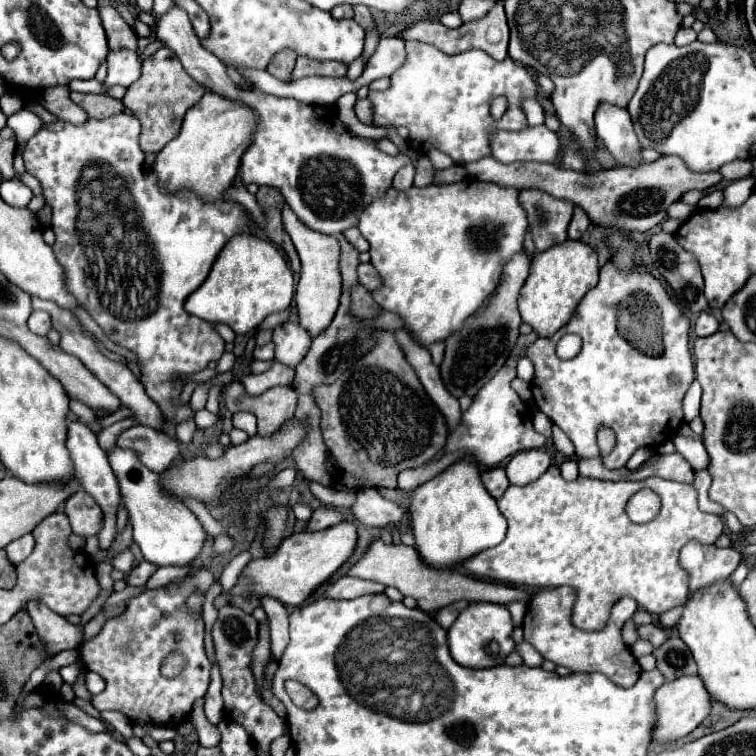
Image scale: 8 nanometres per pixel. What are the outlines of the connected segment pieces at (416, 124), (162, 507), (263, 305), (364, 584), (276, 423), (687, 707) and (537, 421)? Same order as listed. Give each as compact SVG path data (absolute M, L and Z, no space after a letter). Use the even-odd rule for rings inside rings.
M406 42L406 62L394 72L390 78L390 88L384 92L370 92L368 100L374 104L374 126L406 126L410 130L410 146L412 150L422 154L422 148L438 148L448 154L456 164L468 164L480 160L482 156L490 156L490 134L496 130L518 132L524 130L526 114L522 110L522 100L536 98L538 84L530 70L520 66L518 62L506 58L496 62L482 50L468 50L462 54L448 56L438 48L422 42ZM496 96L508 98L508 110L500 120L490 116L490 100Z
M116 446L108 454L108 462L120 482L120 494L134 528L134 542L140 546L142 556L154 566L190 566L190 562L200 556L208 538L196 514L172 496L166 496L158 484L158 474L140 464L132 450Z
M234 236L216 258L204 284L186 298L186 312L206 320L228 324L236 334L256 330L272 312L286 310L294 296L294 276L282 254L256 236Z
M338 578L334 584L330 584L324 592L324 598L330 600L350 600L356 596L364 596L364 594L378 594L384 592L384 586L378 582L370 582L370 580L362 580L362 578Z
M234 382L222 388L226 410L252 412L258 418L258 434L272 434L280 428L296 410L296 390L292 386L274 386L260 396L248 396L236 390Z
M698 674L694 676L682 676L674 682L666 682L662 688L656 690L656 728L654 728L654 740L658 742L670 742L678 740L686 734L690 734L700 722L704 722L712 708L712 698L706 692L706 686L702 684L702 678Z
M537 410L537 412L534 415L533 425L534 425L534 428L537 432L546 436L546 438L551 437L551 433L552 433L551 428L552 428L553 423L540 410Z

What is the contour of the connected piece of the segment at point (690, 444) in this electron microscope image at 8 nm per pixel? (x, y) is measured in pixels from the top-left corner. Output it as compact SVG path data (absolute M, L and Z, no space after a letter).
M676 434L672 442L674 442L674 446L676 446L676 452L682 454L684 460L688 460L688 464L690 464L694 470L706 470L710 458L708 458L708 454L706 454L706 448L704 448L702 440Z

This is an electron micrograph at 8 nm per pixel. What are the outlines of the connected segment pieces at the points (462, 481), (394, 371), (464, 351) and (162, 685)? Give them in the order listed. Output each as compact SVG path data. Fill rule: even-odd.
M470 460L456 462L418 486L410 496L408 510L416 540L414 548L424 564L436 570L452 570L478 552L500 544L506 536L506 518L500 514L496 500L482 486L478 466Z
M376 332L376 346L360 358L350 372L344 372L334 384L322 384L314 388L314 398L322 410L322 436L330 454L338 460L342 470L356 472L362 480L372 480L382 488L396 488L398 474L408 468L418 468L436 458L448 438L448 426L442 412L434 406L424 392L416 372L408 364L400 344L392 332Z
M526 252L514 254L512 260L504 266L498 290L486 300L482 308L478 308L474 316L470 316L470 320L466 320L466 324L458 332L450 336L450 340L446 340L446 356L440 370L442 380L452 396L474 396L504 366L506 358L510 356L510 350L520 336L518 328L522 324L522 318L518 312L518 294L528 278L530 262L532 258Z
M202 568L198 570L194 576L186 578L184 582L174 582L170 586L158 588L158 590L148 590L136 598L130 600L128 608L124 610L124 614L108 620L100 634L96 634L94 638L90 638L81 647L82 662L87 671L96 672L106 680L106 688L104 692L92 696L92 704L94 708L98 708L100 712L104 710L114 710L114 712L122 712L126 718L130 720L140 720L140 722L154 722L154 724L180 724L184 722L188 716L188 712L192 710L192 704L196 698L202 698L208 690L208 682L210 682L210 662L204 654L204 622L200 618L192 618L186 612L186 598L200 588L202 592L206 592L210 588L210 584L216 580L216 574L212 572L212 568ZM180 630L182 640L176 642L174 634ZM178 646L188 646L188 666L174 678L162 676L160 668L162 662L166 660L168 654L172 654L174 650L178 650Z

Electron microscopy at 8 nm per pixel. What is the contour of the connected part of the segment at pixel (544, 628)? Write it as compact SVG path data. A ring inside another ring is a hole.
M570 586L548 588L548 590L536 592L530 598L528 610L524 616L524 624L522 624L524 640L530 642L544 656L544 660L554 662L556 666L566 666L572 672L602 672L618 686L624 686L624 688L634 686L638 676L642 674L642 668L638 660L632 656L630 648L622 640L622 626L638 610L638 604L632 598L618 600L612 608L612 616L606 628L598 632L586 632L572 626L570 622L574 600L576 600L576 592Z

